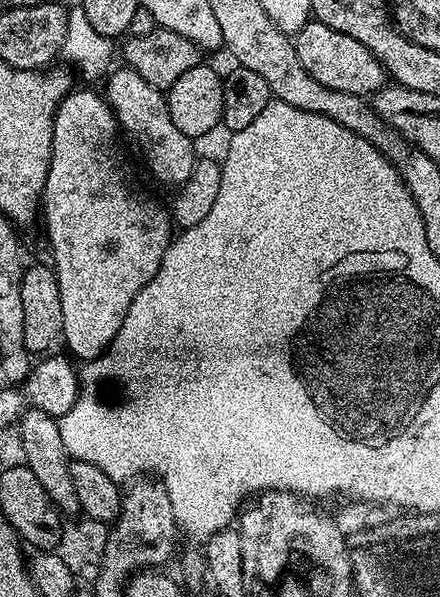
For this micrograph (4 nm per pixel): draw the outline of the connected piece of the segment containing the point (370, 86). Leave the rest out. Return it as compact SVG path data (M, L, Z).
M315 19L308 21L302 31L295 33L294 44L302 67L306 67L306 71L310 71L312 78L322 83L322 87L364 97L383 89L386 84L386 74L378 59L374 59L374 55L370 55L358 39L350 39L350 35L342 35L342 31L326 27L326 23Z

